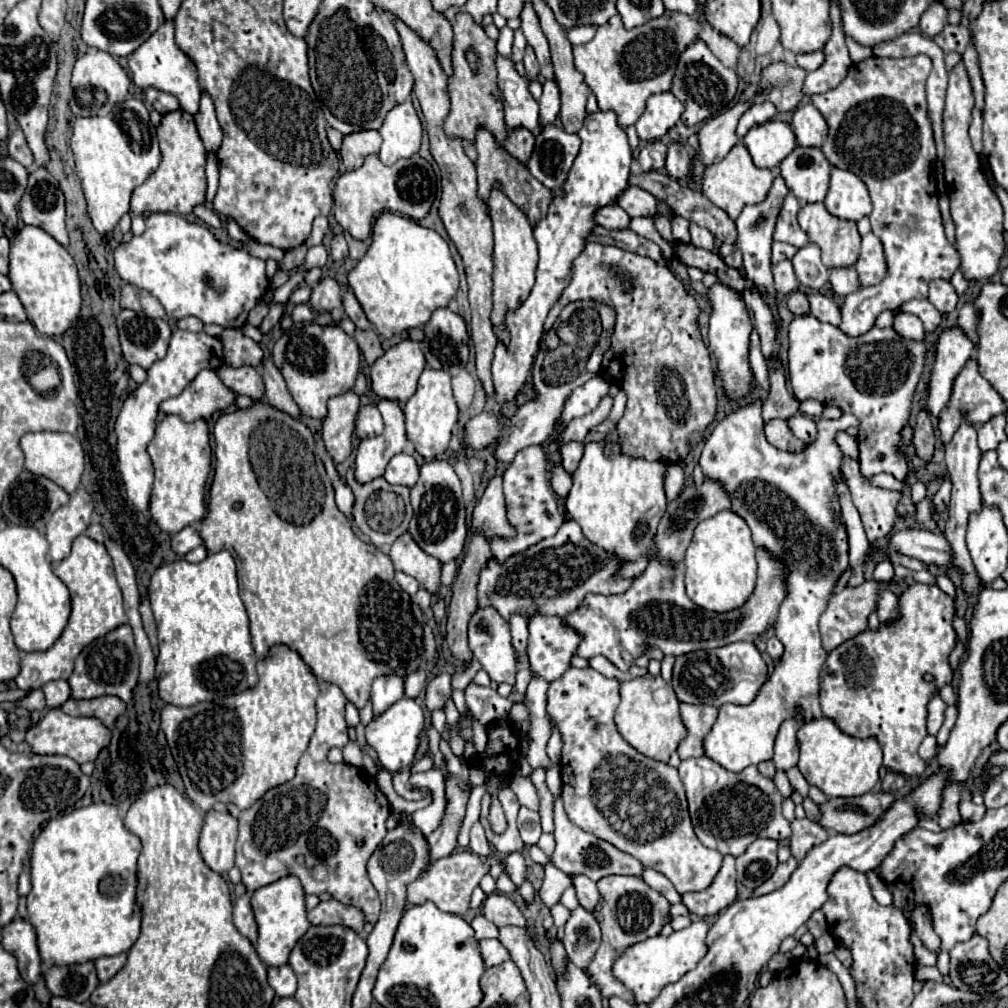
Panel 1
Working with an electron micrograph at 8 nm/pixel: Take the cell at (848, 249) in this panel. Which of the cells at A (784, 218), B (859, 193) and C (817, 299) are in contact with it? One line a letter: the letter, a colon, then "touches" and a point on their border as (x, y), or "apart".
A: touches (800, 225)
B: touches (836, 216)
C: apart

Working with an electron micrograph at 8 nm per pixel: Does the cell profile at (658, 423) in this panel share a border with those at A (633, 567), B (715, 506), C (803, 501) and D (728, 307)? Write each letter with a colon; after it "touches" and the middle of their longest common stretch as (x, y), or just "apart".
A: touches (634, 456)
B: apart
C: touches (709, 428)
D: touches (711, 355)

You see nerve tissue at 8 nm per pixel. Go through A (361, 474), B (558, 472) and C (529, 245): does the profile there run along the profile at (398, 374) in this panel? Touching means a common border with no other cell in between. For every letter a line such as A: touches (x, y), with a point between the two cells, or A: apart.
A: touches (391, 400)
B: apart
C: apart

